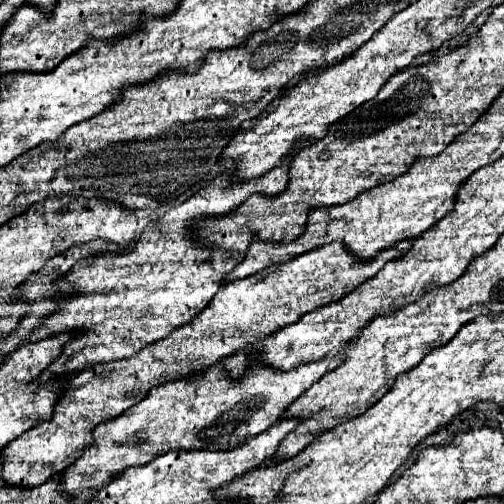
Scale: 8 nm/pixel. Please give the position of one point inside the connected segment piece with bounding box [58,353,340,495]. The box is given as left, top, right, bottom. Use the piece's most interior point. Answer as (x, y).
(193, 413)

